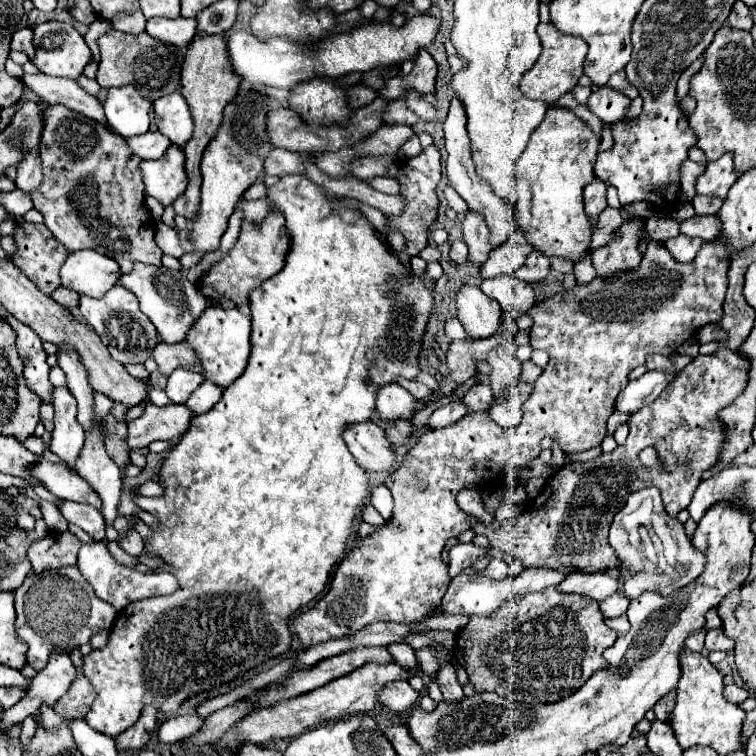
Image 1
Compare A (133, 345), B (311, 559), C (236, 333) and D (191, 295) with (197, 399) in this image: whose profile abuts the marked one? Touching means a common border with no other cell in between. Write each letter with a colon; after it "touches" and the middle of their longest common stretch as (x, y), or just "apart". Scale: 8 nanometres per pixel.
A: apart
B: touches (213, 404)
C: touches (214, 382)
D: apart

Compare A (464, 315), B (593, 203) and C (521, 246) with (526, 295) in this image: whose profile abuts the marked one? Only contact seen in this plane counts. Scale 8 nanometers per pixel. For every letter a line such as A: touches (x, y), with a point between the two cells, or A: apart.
A: touches (492, 298)
B: apart
C: touches (499, 275)

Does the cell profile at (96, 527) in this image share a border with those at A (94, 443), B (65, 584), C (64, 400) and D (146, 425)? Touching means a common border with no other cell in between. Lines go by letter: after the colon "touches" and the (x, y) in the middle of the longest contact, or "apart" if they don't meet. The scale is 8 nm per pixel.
A: touches (103, 517)
B: apart
C: apart
D: apart

